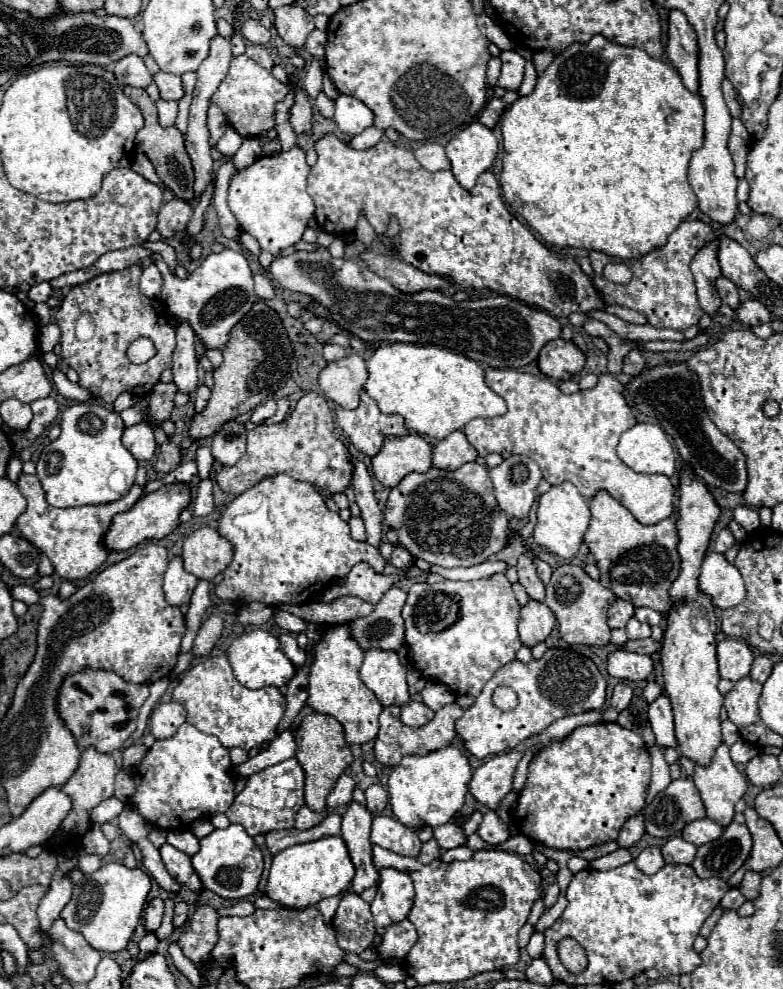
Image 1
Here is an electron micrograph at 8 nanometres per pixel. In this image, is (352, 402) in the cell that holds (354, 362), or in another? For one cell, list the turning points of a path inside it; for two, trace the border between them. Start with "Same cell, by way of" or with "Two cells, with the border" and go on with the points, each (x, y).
Same cell, by way of (356, 383)

